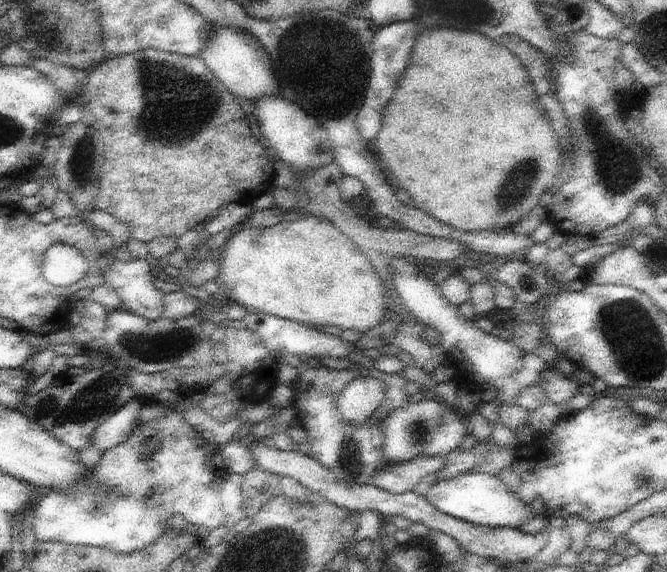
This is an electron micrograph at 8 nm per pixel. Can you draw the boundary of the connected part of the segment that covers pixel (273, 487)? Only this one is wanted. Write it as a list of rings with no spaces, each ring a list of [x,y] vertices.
[[[250,469],[248,474],[243,474],[242,494],[246,521],[249,521],[272,498],[282,495],[281,476],[270,474],[263,469]]]

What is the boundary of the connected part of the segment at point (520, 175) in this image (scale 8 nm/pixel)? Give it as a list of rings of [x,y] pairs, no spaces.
[[[432,26],[420,32],[417,36],[416,44],[412,50],[408,68],[400,76],[396,84],[396,92],[392,100],[384,109],[382,117],[382,130],[376,137],[376,146],[380,150],[378,159],[381,159],[393,178],[406,191],[412,200],[414,207],[427,212],[432,218],[450,224],[454,228],[464,230],[464,232],[482,232],[482,230],[500,230],[516,224],[520,218],[524,218],[532,208],[540,204],[540,198],[544,196],[546,190],[555,189],[558,183],[564,179],[567,173],[567,164],[562,158],[558,135],[554,130],[544,106],[540,102],[536,89],[532,84],[532,79],[521,60],[506,46],[498,44],[490,36],[484,36],[482,32],[476,32],[466,28],[456,28],[456,32],[450,26]]]

